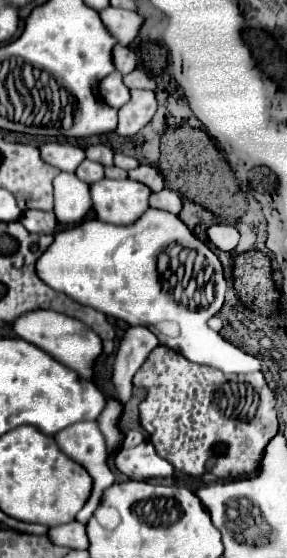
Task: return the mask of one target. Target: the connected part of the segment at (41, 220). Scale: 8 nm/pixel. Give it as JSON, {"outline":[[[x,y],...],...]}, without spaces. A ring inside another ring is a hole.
{"outline":[[[23,211],[19,221],[31,233],[55,233],[57,227],[55,213],[47,213],[47,211]]]}

